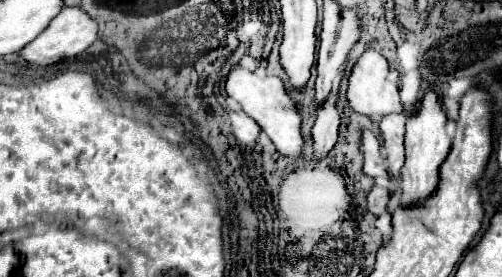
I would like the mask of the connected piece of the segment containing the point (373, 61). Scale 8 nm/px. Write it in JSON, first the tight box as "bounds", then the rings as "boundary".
{"bounds":[347,49,403,117],"boundary":[[[367,49],[349,77],[347,97],[351,109],[367,117],[403,113],[397,85],[391,83],[387,75],[387,59],[375,49]]]}

